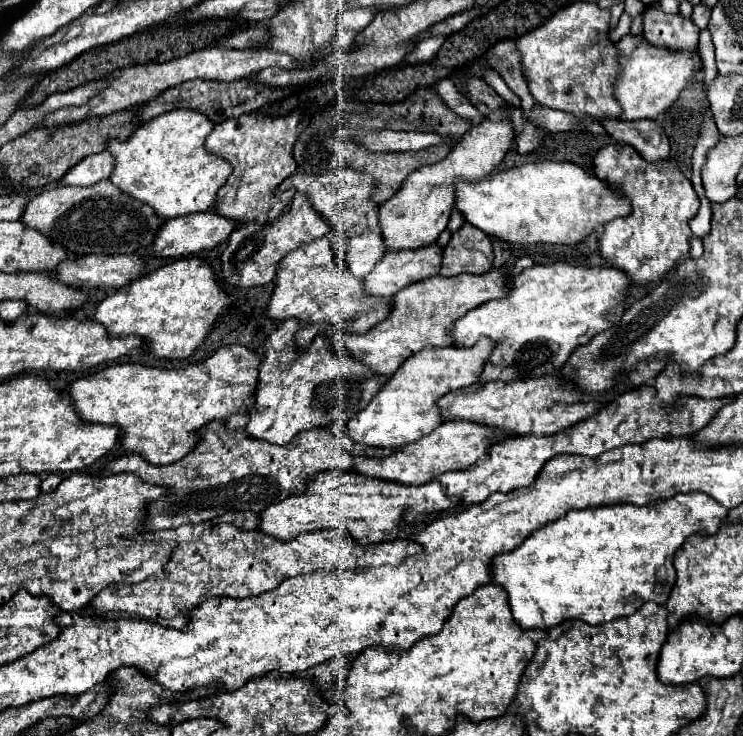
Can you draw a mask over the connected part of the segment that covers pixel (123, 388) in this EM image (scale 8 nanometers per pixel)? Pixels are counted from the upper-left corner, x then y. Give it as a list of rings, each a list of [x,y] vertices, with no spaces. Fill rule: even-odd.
[[[231,344],[187,368],[153,368],[143,364],[113,364],[101,372],[73,380],[63,388],[83,422],[101,422],[119,428],[119,444],[149,460],[171,464],[193,448],[195,430],[211,420],[251,406],[257,384],[259,354]]]

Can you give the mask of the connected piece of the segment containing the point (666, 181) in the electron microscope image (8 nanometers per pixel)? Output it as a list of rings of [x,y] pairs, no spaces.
[[[605,146],[593,158],[595,174],[631,202],[631,214],[605,224],[599,238],[601,258],[611,268],[619,268],[633,286],[645,288],[667,278],[683,256],[689,254],[689,222],[699,210],[699,198],[675,160],[649,164],[631,146]]]

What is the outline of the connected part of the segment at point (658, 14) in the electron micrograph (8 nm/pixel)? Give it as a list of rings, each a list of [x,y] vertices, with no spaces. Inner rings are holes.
[[[659,4],[647,6],[643,12],[643,26],[645,26],[645,40],[669,52],[697,52],[699,46],[699,28],[693,20],[663,14]]]

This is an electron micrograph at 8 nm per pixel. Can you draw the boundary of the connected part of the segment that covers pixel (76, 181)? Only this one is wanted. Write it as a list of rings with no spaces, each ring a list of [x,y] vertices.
[[[103,150],[99,154],[91,154],[85,160],[81,160],[79,164],[75,164],[65,176],[63,176],[63,184],[67,186],[93,186],[99,180],[109,178],[113,170],[113,156]]]

